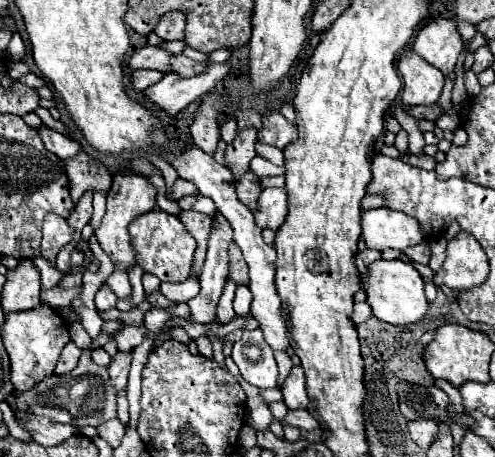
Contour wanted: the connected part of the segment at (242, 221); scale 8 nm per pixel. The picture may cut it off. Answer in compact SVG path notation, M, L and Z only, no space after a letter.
M185 146L183 152L179 156L173 154L163 154L163 158L177 170L179 178L189 180L195 184L195 188L199 190L199 194L209 196L217 210L229 220L231 228L235 230L235 242L243 252L243 258L249 266L249 290L253 294L253 302L251 302L251 314L253 318L259 322L259 328L265 336L265 342L273 348L273 350L287 350L289 346L289 338L287 338L287 326L283 320L283 310L281 310L281 300L279 294L275 292L275 248L265 244L261 238L261 228L255 224L251 210L247 210L247 206L243 206L237 196L235 196L235 186L233 186L233 174L227 166L215 162L213 156L207 156L203 150L199 150L197 146Z

